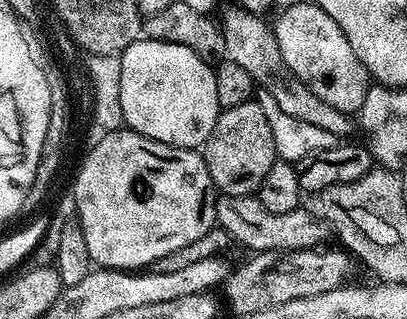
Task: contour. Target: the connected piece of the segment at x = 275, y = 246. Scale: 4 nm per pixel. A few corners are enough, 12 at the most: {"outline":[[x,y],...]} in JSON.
{"outline":[[220,194],[216,226],[248,252],[316,246],[307,208]]}

